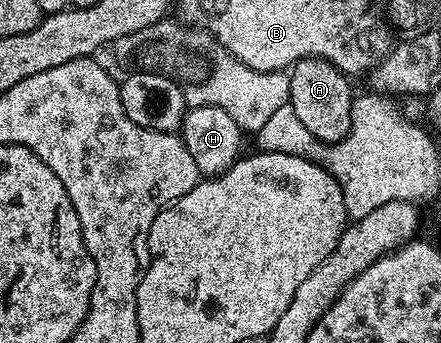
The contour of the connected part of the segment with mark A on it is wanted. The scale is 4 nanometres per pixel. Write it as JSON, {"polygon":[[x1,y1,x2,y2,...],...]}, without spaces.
{"polygon":[[322,58,300,60,293,64,288,72,290,78,290,94,288,103,294,106,294,114,302,121,302,126,312,132,316,140,324,144,337,144,350,130,350,110,354,99,354,91,349,77,340,72,330,62]]}

